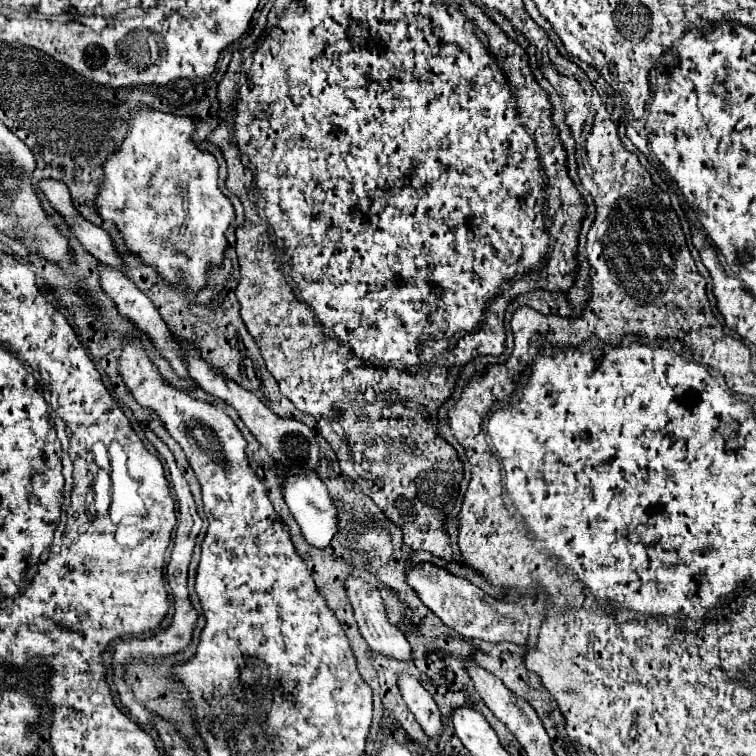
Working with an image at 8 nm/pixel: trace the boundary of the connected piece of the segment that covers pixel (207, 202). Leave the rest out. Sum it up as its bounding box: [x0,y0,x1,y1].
[96,110,236,296]

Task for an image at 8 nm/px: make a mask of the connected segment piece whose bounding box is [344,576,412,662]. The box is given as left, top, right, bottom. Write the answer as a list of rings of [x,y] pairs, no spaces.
[[[348,576],[344,580],[344,586],[346,586],[346,594],[352,602],[352,608],[354,608],[354,616],[356,616],[356,622],[360,626],[360,634],[362,638],[368,642],[368,646],[376,652],[382,652],[390,658],[396,658],[396,660],[406,660],[410,662],[412,656],[410,656],[410,644],[404,636],[404,632],[400,632],[400,628],[396,624],[390,624],[388,622],[388,614],[386,614],[386,606],[384,606],[384,600],[378,592],[378,588],[374,588],[372,584],[356,578],[356,576]]]

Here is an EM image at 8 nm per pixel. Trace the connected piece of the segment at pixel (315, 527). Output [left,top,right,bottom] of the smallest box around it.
[282,472,338,548]

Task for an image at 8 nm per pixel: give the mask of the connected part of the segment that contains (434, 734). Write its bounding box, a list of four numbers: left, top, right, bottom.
[398,674,442,738]

